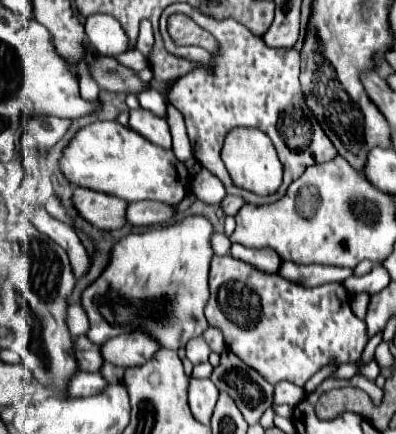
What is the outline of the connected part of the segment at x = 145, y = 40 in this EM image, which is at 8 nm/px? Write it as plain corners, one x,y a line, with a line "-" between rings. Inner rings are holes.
147,19
141,21
139,25
139,41
137,41
137,49
147,57
149,51
151,51
151,45
153,45
153,29
151,29
151,23

